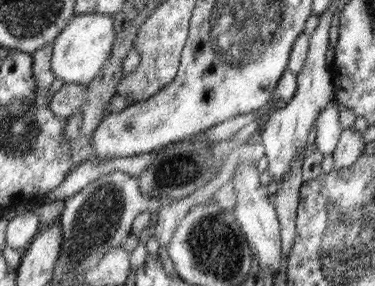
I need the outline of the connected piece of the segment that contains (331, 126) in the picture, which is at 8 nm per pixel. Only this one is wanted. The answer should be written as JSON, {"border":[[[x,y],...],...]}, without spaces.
{"border":[[[330,101],[330,104],[318,113],[316,130],[314,130],[316,132],[314,148],[317,148],[322,154],[332,154],[340,134],[343,132],[338,119],[338,112],[340,112],[338,106],[337,101]]]}

